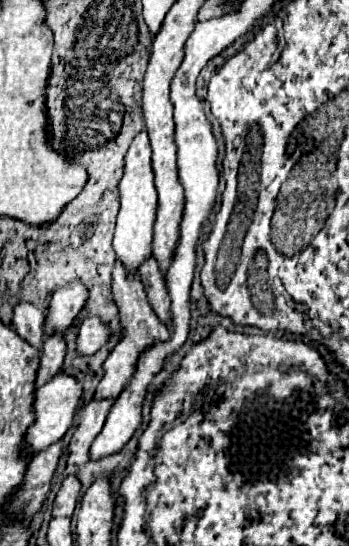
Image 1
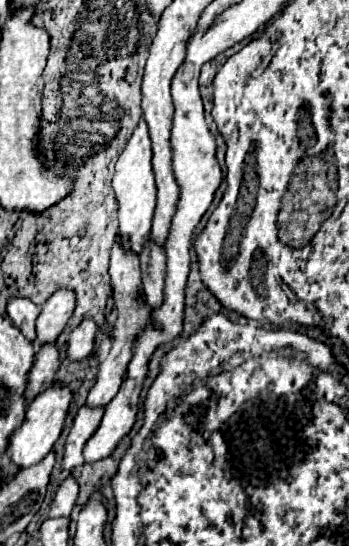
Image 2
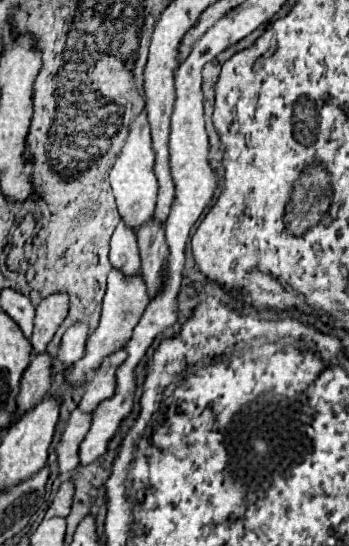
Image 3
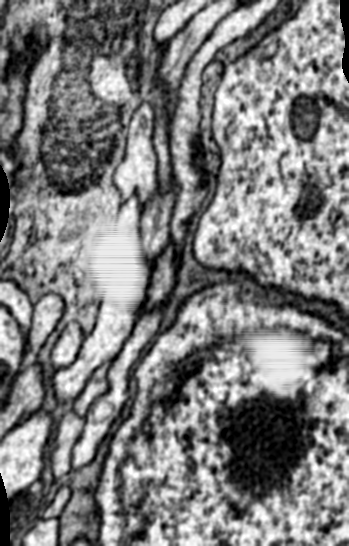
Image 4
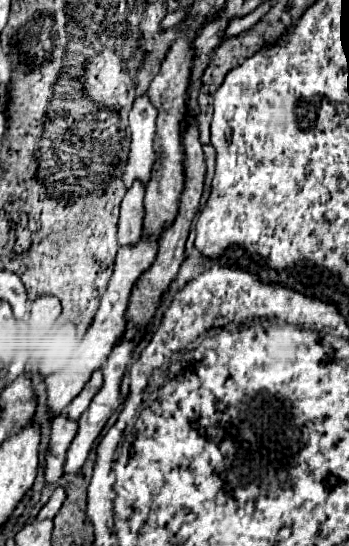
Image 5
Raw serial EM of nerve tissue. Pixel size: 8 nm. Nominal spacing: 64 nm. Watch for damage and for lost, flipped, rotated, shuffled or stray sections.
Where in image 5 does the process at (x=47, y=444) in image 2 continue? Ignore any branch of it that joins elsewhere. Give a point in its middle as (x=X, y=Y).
(x=13, y=470)

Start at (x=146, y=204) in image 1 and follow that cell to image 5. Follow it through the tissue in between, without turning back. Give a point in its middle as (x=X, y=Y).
(x=142, y=119)

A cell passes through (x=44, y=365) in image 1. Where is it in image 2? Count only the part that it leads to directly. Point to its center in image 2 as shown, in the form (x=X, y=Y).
(x=41, y=376)

